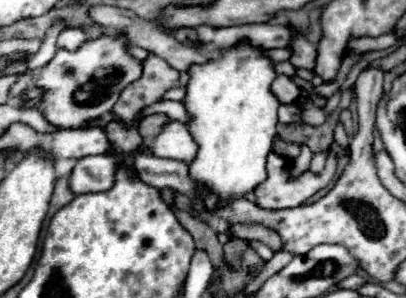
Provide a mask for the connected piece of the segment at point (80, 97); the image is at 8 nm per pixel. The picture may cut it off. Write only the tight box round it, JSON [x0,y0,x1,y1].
[34,34,142,130]

